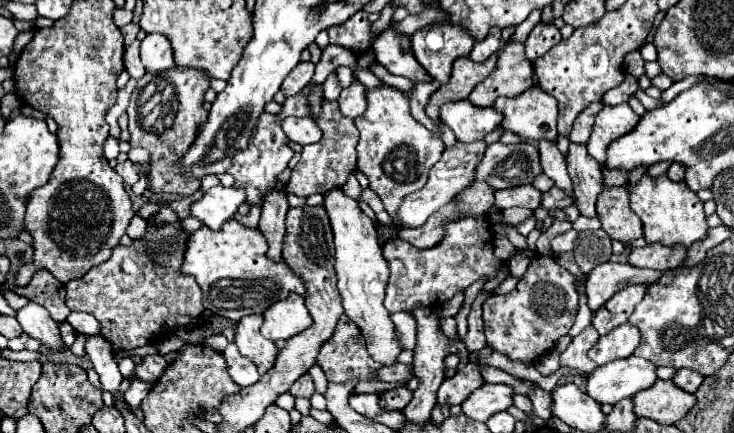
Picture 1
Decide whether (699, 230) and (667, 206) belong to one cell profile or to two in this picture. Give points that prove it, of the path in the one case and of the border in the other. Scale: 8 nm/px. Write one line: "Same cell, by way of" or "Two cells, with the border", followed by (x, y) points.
Same cell, by way of (680, 222)

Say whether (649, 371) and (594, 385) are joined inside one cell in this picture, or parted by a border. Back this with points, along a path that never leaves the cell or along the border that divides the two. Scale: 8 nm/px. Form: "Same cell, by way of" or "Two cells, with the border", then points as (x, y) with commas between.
Same cell, by way of (621, 376)

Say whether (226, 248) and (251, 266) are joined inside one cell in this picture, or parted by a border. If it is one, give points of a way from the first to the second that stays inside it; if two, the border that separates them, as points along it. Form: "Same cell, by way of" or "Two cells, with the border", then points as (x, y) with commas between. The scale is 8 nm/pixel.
Same cell, by way of (236, 265)

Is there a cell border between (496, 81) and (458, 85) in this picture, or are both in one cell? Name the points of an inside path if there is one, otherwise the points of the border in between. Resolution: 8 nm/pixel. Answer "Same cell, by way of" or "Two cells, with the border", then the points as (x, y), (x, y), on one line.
Two cells, with the border (468, 100), (472, 89), (480, 81), (486, 79), (496, 68), (500, 51)

